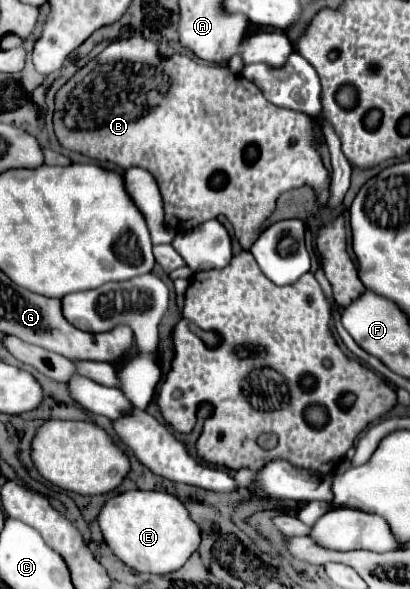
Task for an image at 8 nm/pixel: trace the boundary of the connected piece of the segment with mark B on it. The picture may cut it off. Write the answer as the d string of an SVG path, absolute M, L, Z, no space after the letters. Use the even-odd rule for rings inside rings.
M129 38L129 40L117 40L113 44L109 44L95 60L91 60L87 66L83 66L59 92L55 98L55 116L53 116L53 124L55 124L55 136L61 142L63 148L67 150L75 150L81 152L89 158L95 160L105 160L105 162L115 162L121 168L131 168L131 166L139 166L149 170L157 184L159 190L163 194L163 202L165 202L165 224L175 228L177 232L187 232L197 228L199 224L223 214L229 218L229 222L235 228L235 238L239 240L243 250L249 250L253 246L253 242L261 236L263 232L263 222L275 212L277 206L277 198L279 194L291 190L291 188L299 188L299 186L311 186L315 190L317 196L317 204L319 206L327 206L329 198L331 198L331 174L325 170L323 162L321 162L321 154L317 152L317 138L313 134L313 120L305 114L299 112L291 112L291 110L283 110L275 104L271 104L261 90L249 82L247 78L233 74L227 66L207 66L207 64L197 64L195 60L191 60L189 56L183 54L173 54L173 56L161 56L159 48L155 42L143 40L143 38ZM215 174L223 174L223 186L213 186L211 180Z

